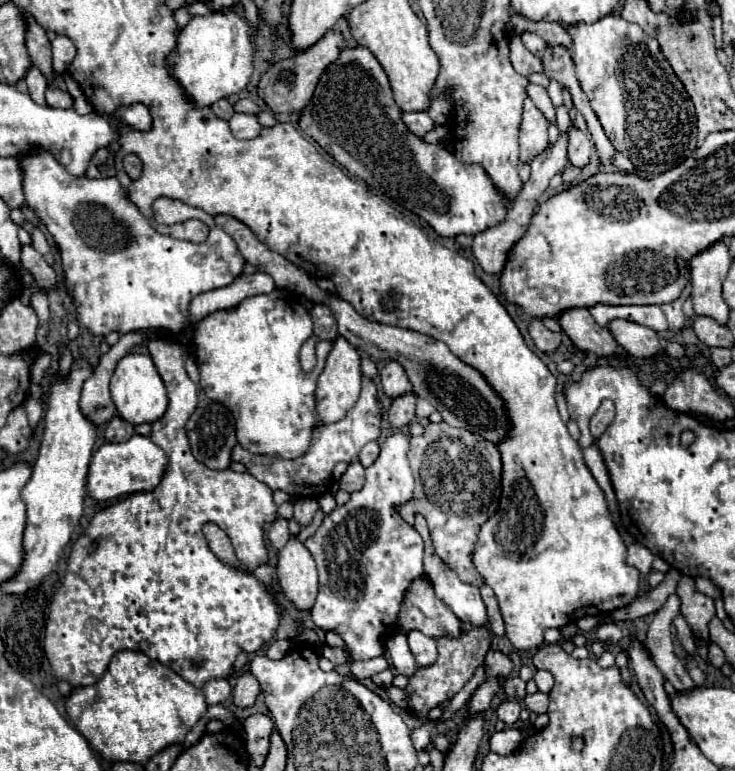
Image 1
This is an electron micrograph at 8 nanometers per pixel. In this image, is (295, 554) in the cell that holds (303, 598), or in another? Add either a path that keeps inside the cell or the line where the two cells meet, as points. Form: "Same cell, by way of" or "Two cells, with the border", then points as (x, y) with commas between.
Same cell, by way of (296, 598)

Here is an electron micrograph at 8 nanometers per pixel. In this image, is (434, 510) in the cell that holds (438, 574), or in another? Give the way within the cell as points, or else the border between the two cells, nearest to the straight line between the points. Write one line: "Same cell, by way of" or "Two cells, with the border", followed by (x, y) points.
Two cells, with the border (412, 525), (415, 514), (422, 514), (422, 517), (425, 517), (427, 521), (437, 556), (459, 576), (461, 582), (479, 587)

